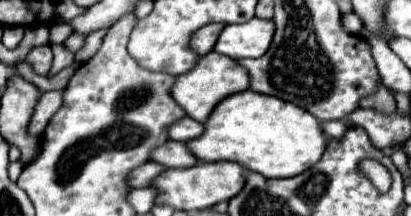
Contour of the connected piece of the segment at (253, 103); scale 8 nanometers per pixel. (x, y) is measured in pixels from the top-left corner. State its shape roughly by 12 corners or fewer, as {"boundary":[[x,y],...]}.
{"boundary":[[245,90],[219,102],[187,144],[291,178],[327,148],[321,122]]}

